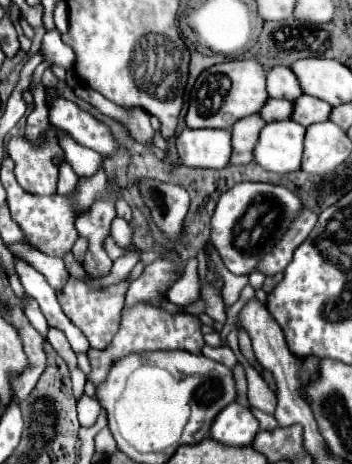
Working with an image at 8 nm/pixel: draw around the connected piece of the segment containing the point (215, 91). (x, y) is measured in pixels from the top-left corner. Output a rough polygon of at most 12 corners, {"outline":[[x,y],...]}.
{"outline":[[255,60],[201,72],[189,128],[231,128],[267,100]]}

